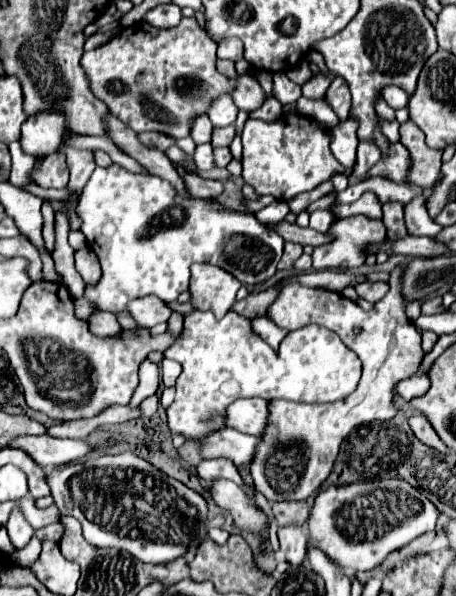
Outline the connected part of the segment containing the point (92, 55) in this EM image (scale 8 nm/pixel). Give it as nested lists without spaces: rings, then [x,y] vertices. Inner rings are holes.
[[[194,16],[182,18],[178,26],[174,28],[154,28],[148,22],[140,20],[134,26],[124,28],[118,36],[114,36],[110,42],[84,52],[80,60],[88,82],[90,90],[98,92],[98,98],[108,106],[108,108],[128,108],[128,122],[130,128],[140,134],[146,130],[162,132],[172,138],[186,138],[190,136],[194,118],[200,114],[206,114],[210,108],[210,102],[218,98],[218,94],[230,94],[234,90],[234,84],[238,84],[238,78],[228,78],[216,70],[216,42],[206,34],[206,30],[198,24]],[[140,72],[154,72],[156,74],[156,84],[158,88],[150,92],[148,96],[138,90],[136,78]]]

